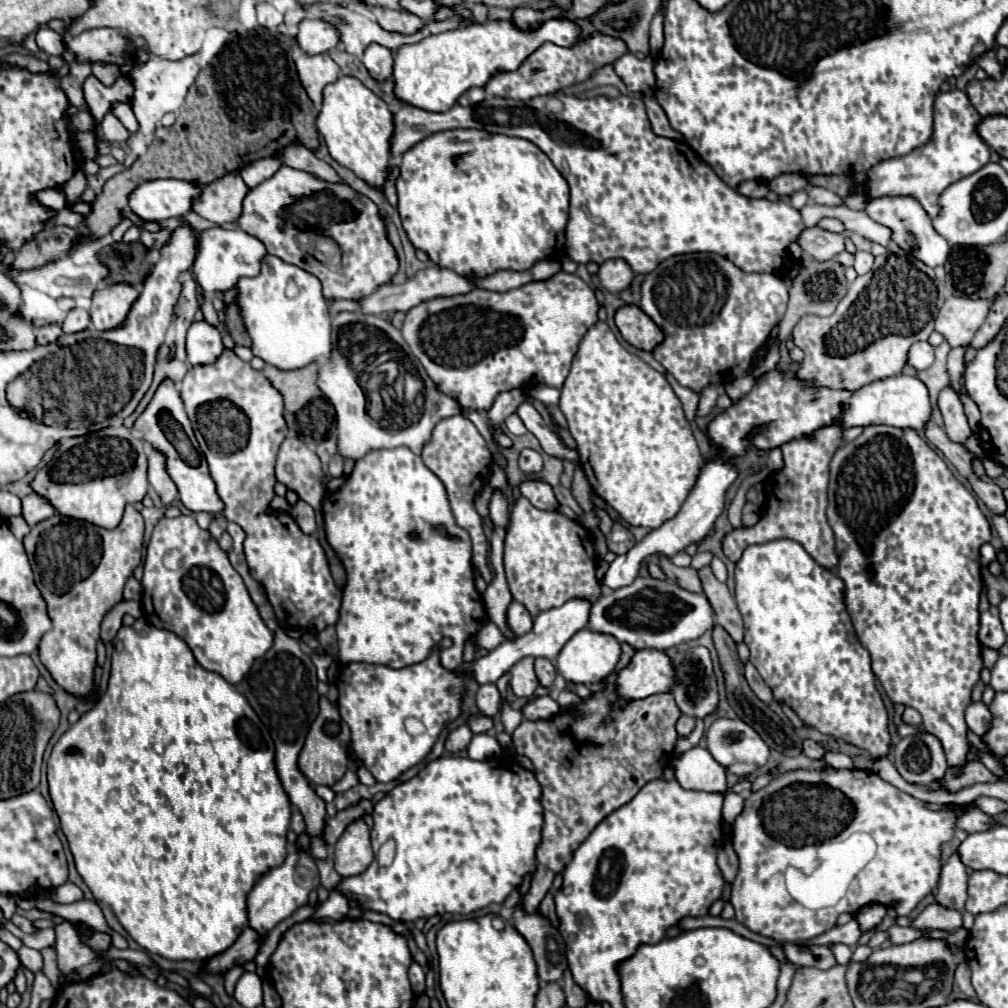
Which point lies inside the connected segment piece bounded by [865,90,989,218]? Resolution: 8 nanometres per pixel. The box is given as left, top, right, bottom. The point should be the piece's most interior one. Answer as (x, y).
(955, 150)

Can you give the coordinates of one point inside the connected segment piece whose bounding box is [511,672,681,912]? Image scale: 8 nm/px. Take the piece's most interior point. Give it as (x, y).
(590, 759)

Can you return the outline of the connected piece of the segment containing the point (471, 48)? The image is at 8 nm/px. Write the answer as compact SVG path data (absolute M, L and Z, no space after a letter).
M499 20L485 24L471 24L451 32L433 34L415 44L405 44L395 54L393 82L395 98L427 112L447 112L457 98L473 88L485 86L495 72L517 70L521 62L537 50L543 42L555 42L559 46L571 46L577 42L581 28L569 20L547 20L537 30L519 30L511 20Z

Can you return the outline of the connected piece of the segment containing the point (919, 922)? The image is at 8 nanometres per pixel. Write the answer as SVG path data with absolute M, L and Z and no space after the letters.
M931 904L931 906L927 906L927 908L913 920L911 926L917 926L917 928L957 930L961 924L963 924L961 912L943 908L943 906L939 906L939 904Z

